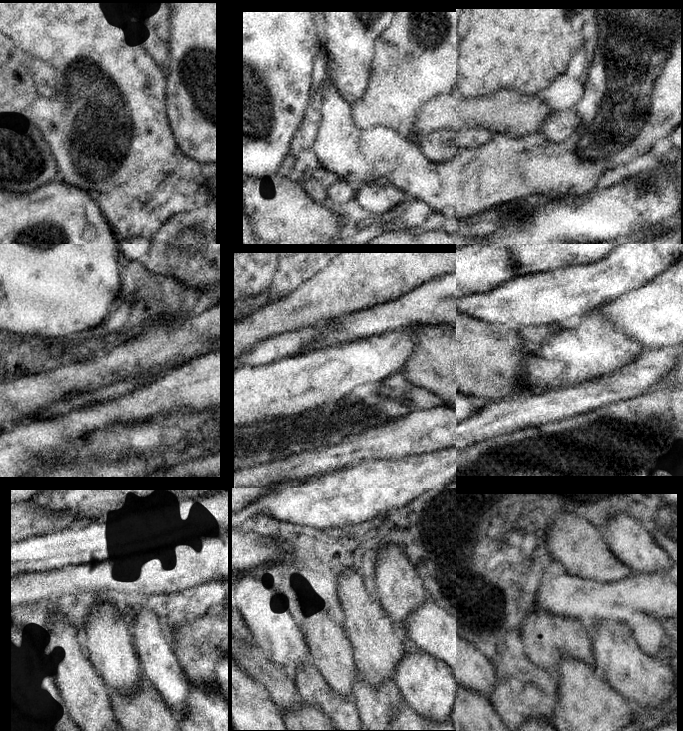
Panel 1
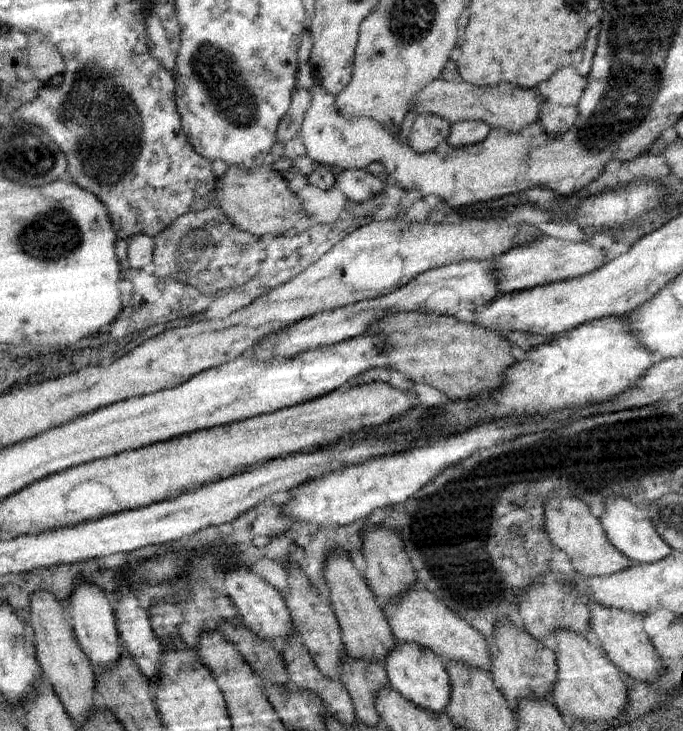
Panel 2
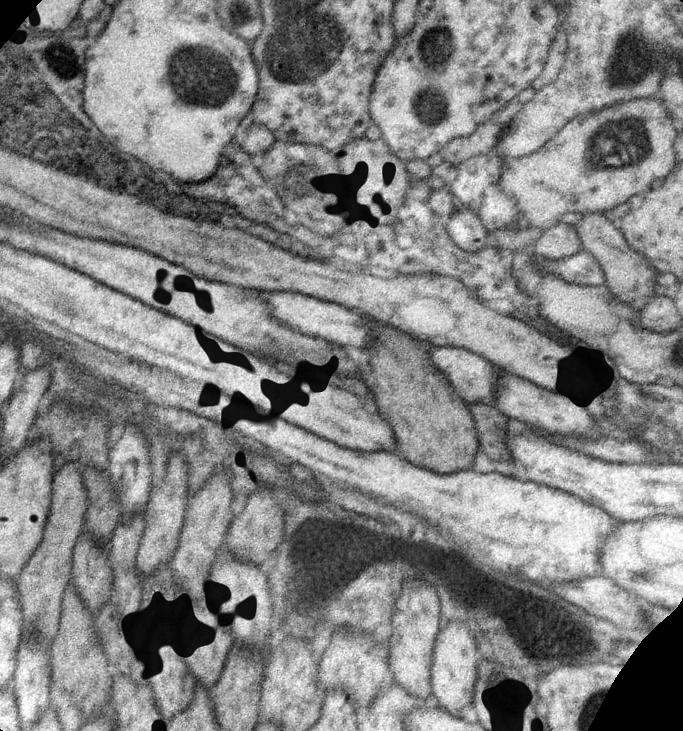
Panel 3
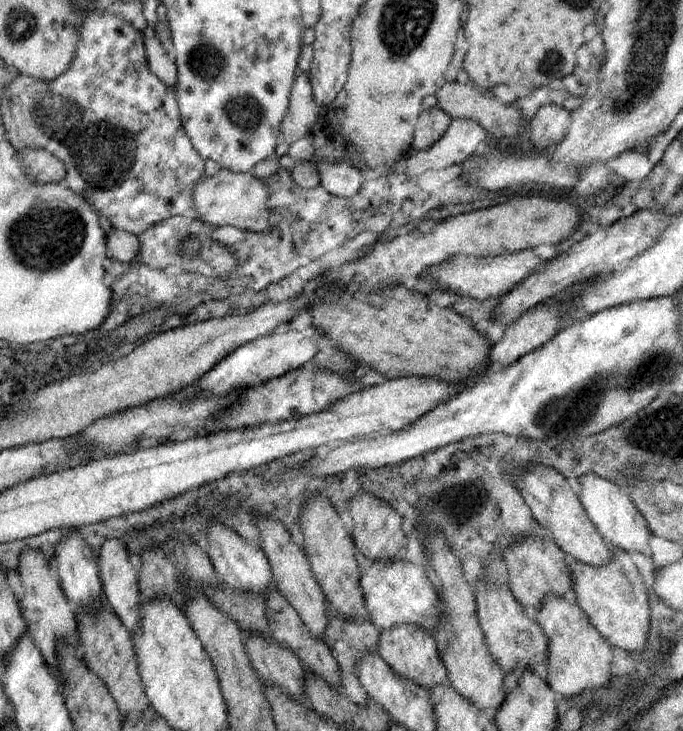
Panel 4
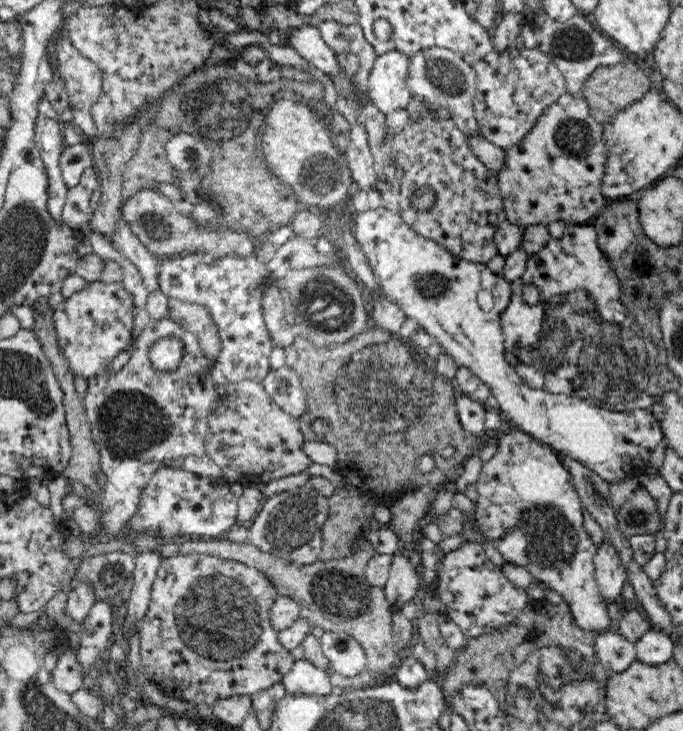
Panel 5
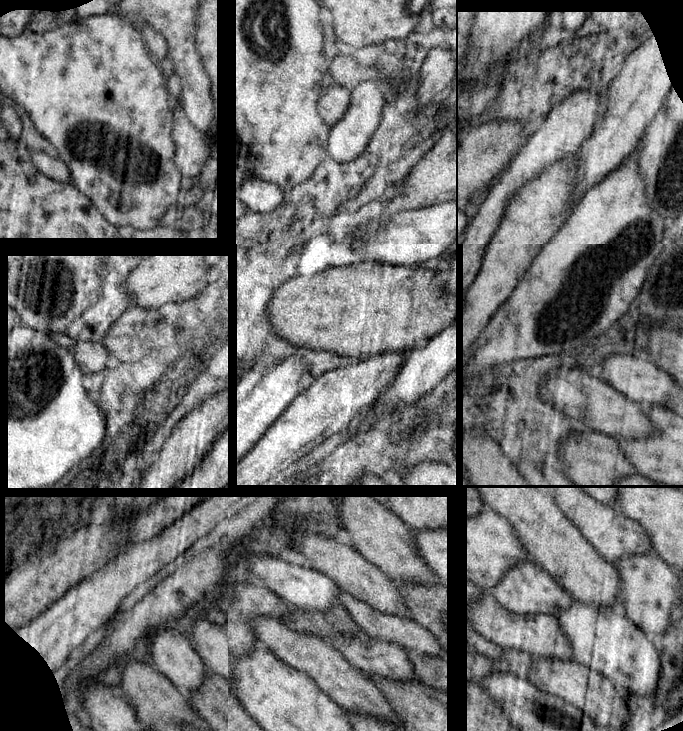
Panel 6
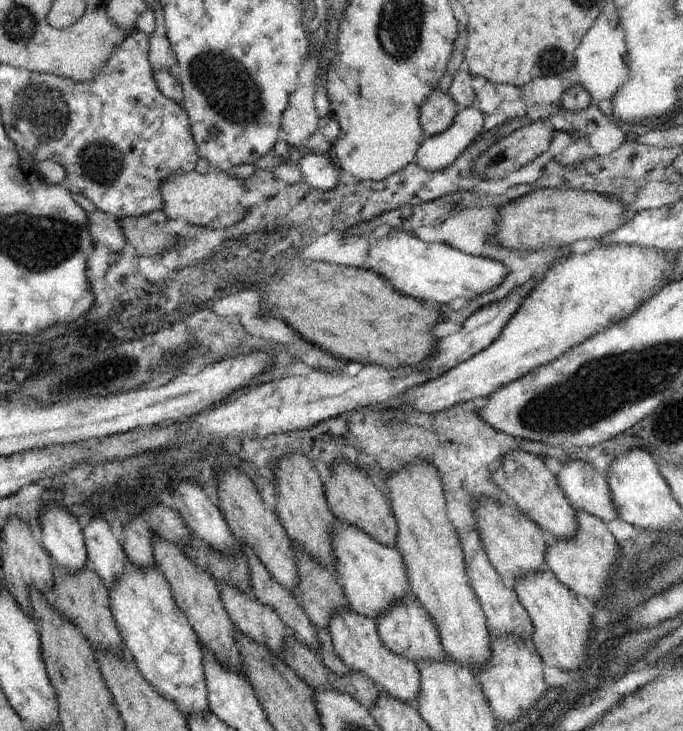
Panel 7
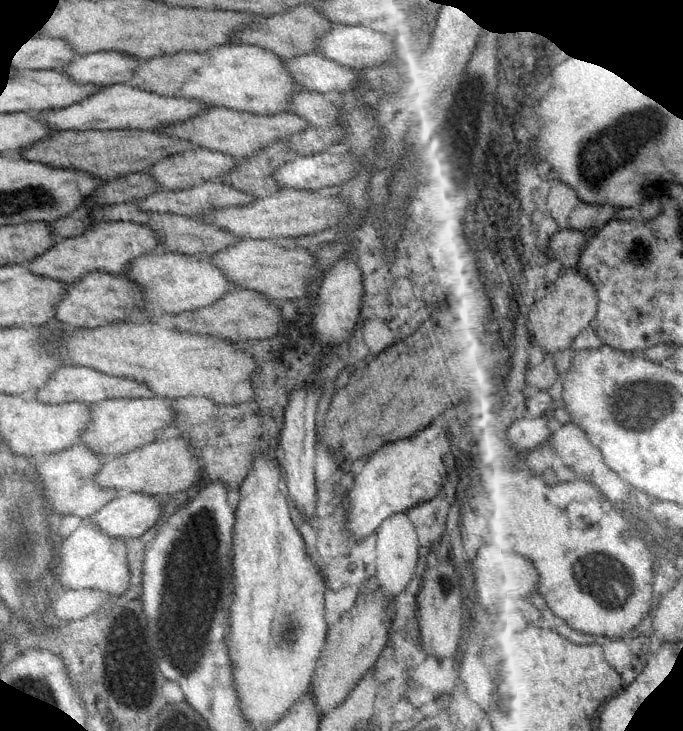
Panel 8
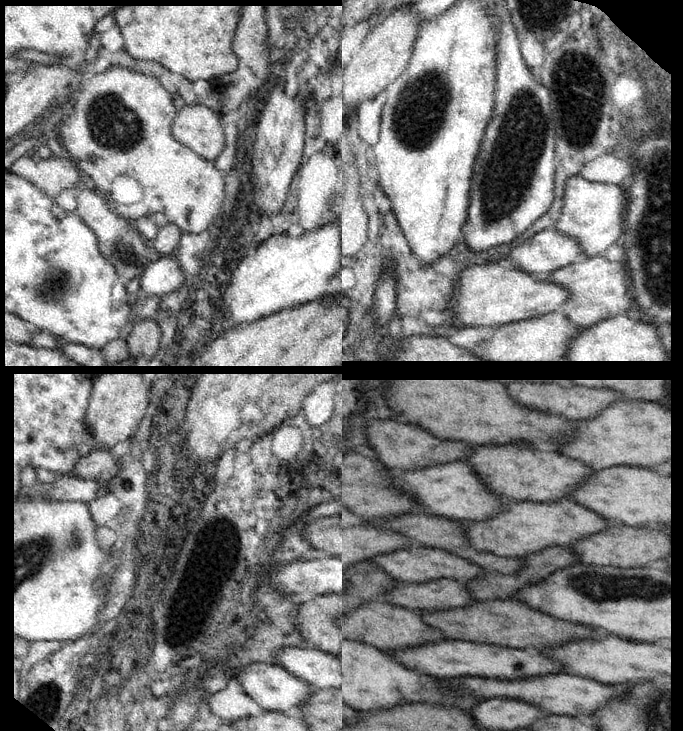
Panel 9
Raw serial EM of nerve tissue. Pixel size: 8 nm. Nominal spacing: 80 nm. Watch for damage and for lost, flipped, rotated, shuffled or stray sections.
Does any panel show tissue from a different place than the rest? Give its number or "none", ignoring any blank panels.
5

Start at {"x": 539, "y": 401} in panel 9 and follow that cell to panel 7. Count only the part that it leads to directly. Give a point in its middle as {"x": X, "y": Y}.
{"x": 504, "y": 615}

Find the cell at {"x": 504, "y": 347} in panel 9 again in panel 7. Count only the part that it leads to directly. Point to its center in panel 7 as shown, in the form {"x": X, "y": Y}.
{"x": 516, "y": 545}

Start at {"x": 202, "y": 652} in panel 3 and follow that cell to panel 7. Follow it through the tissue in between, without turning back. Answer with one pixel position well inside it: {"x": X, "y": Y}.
{"x": 407, "y": 628}

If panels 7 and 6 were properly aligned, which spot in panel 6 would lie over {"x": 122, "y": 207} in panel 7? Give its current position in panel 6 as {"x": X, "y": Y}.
{"x": 84, "y": 323}

